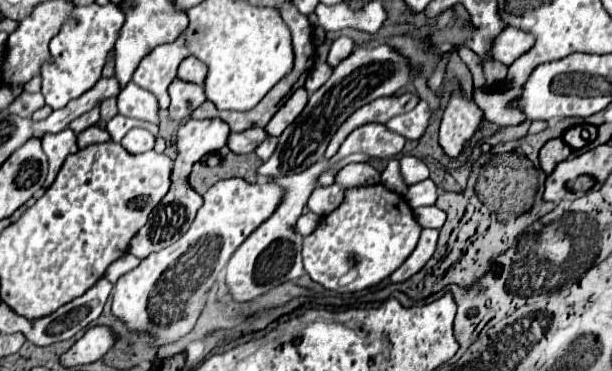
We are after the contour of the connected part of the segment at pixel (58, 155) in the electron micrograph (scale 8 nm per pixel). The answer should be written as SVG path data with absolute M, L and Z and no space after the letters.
M62 129L60 133L46 133L42 137L42 147L44 147L44 153L48 155L48 163L50 163L48 177L46 177L46 183L44 183L44 189L48 189L52 185L52 181L56 179L64 159L70 153L78 151L76 133L72 129Z

